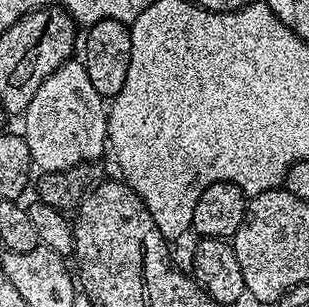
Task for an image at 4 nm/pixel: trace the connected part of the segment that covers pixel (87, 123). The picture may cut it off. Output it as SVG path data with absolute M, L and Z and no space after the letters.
M70 61L55 69L55 73L39 85L35 97L31 97L23 122L27 149L38 172L70 171L82 163L100 160L104 151L106 154L109 138L107 103L95 93L95 85L91 85L91 77L87 77L84 62Z

